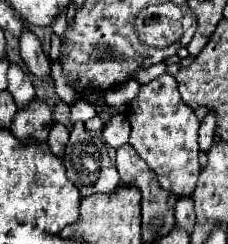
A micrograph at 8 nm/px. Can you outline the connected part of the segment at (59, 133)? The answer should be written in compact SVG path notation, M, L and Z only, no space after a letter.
M55 122L55 124L51 126L49 138L47 138L47 144L51 146L51 152L53 152L55 156L59 156L59 158L61 158L61 156L63 156L63 150L65 150L67 140L69 140L69 130L67 130L67 126L63 126L63 124Z

